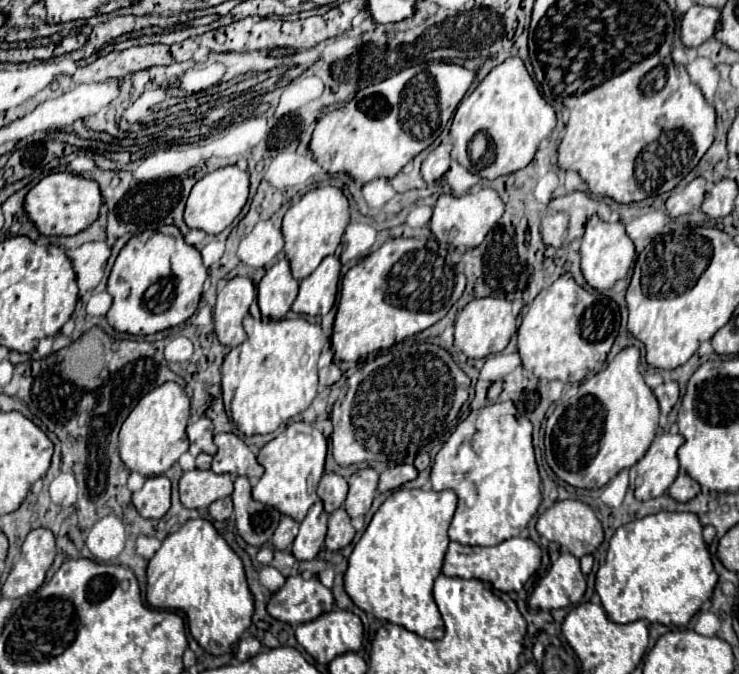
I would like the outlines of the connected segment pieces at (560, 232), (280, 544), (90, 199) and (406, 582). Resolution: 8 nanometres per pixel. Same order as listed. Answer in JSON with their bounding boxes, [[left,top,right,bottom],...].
[[542,191,590,247],[272,517,298,551],[24,173,102,235],[344,489,456,641]]

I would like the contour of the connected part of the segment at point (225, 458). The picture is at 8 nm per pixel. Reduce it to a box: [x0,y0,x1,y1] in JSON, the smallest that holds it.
[213,433,264,480]

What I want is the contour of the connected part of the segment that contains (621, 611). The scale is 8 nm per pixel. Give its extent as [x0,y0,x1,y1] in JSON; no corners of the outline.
[596,511,718,627]

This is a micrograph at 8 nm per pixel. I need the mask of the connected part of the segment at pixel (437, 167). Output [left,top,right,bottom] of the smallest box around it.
[422,141,452,183]

